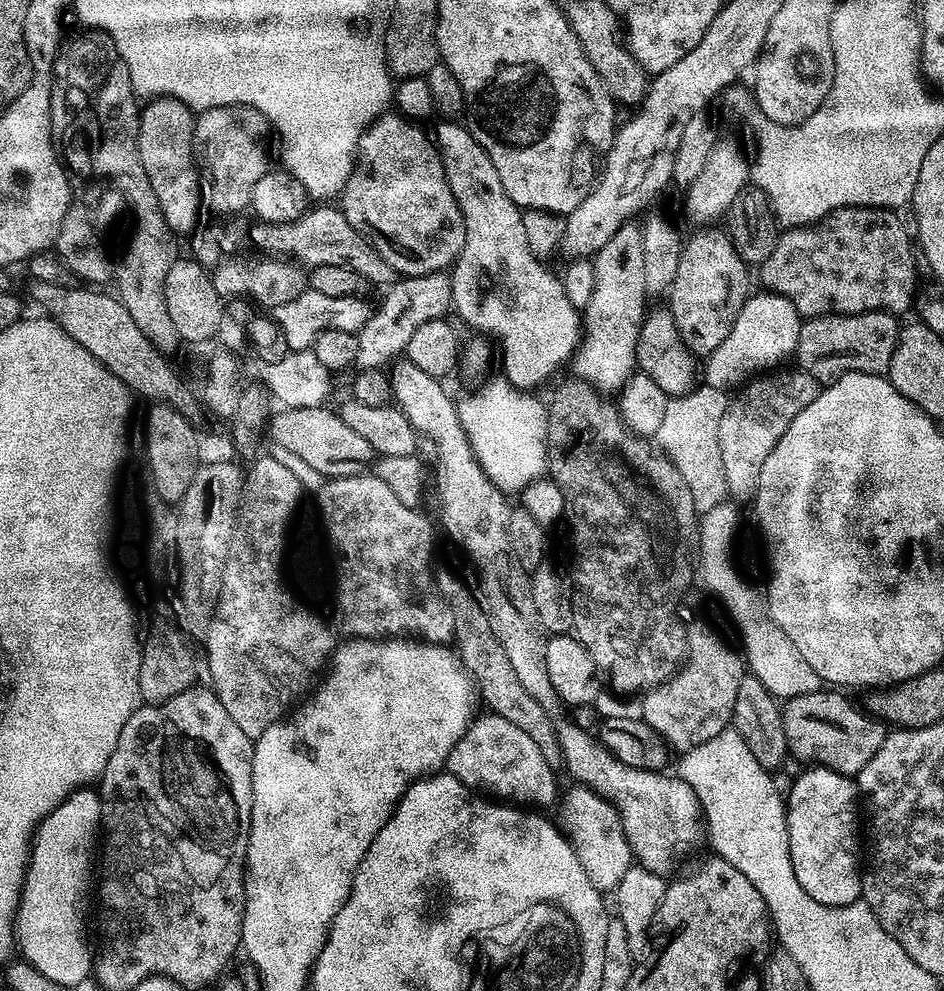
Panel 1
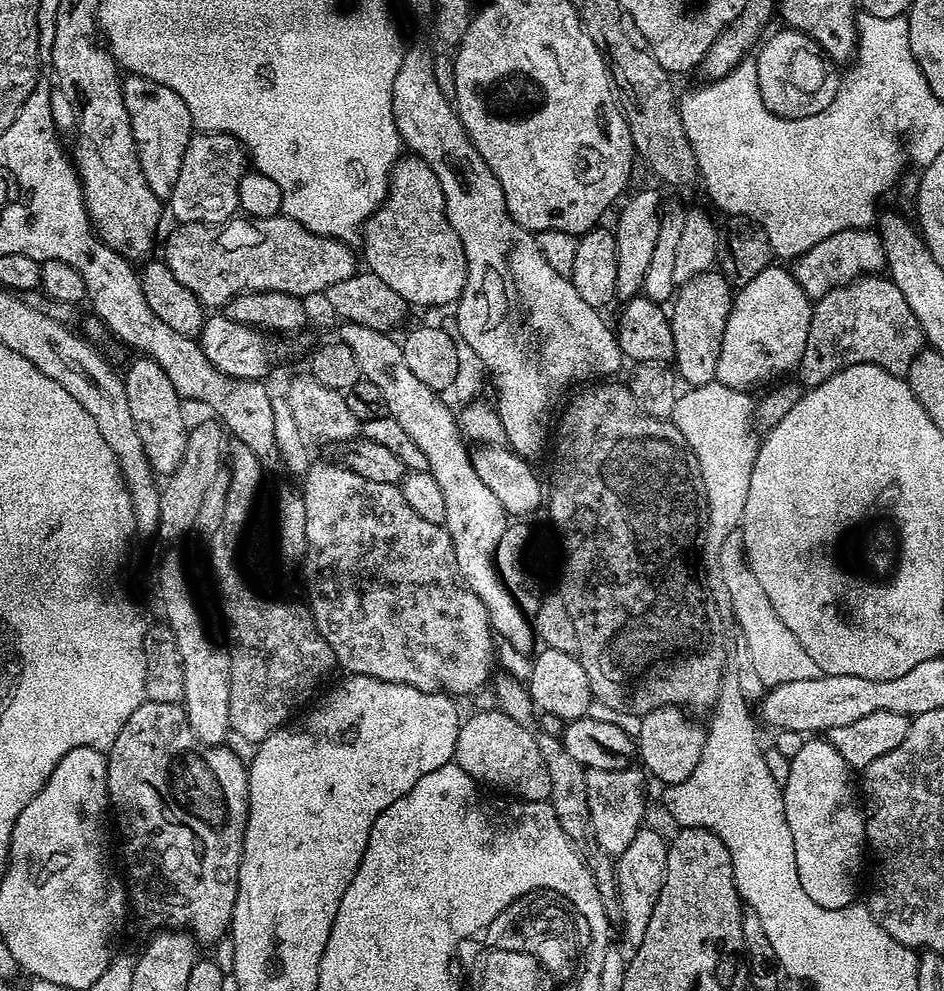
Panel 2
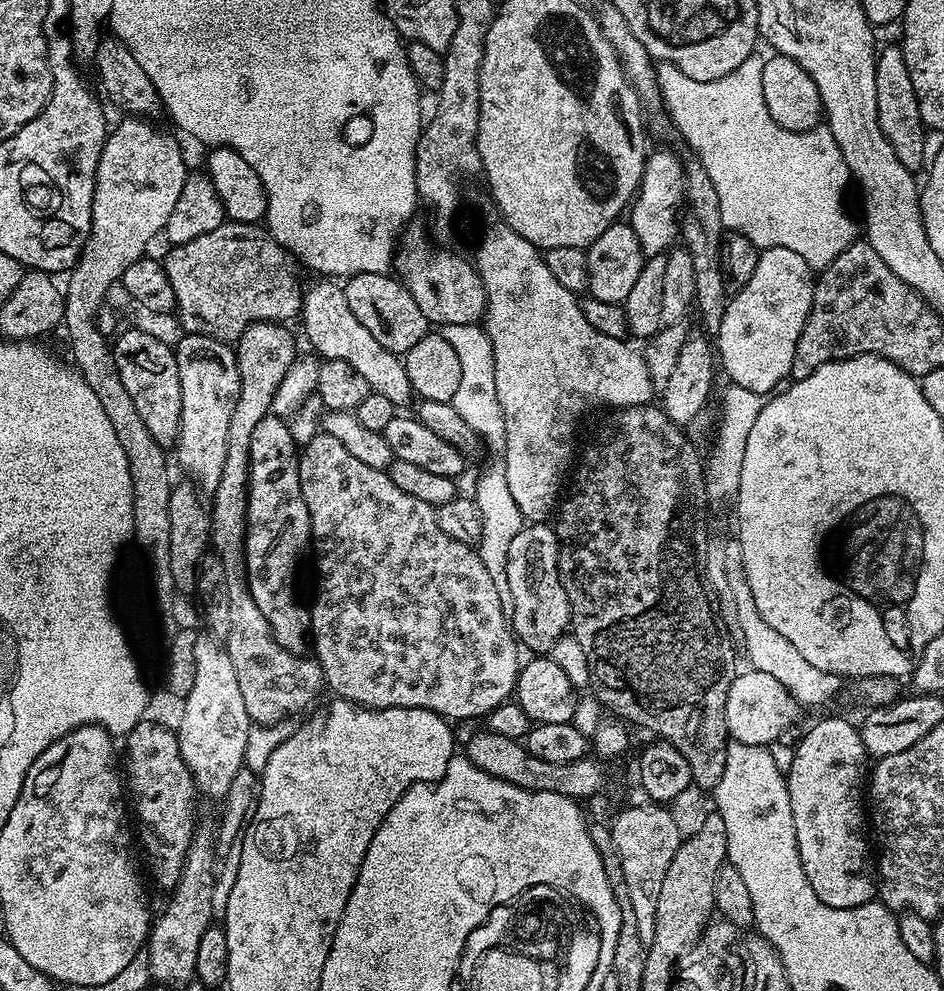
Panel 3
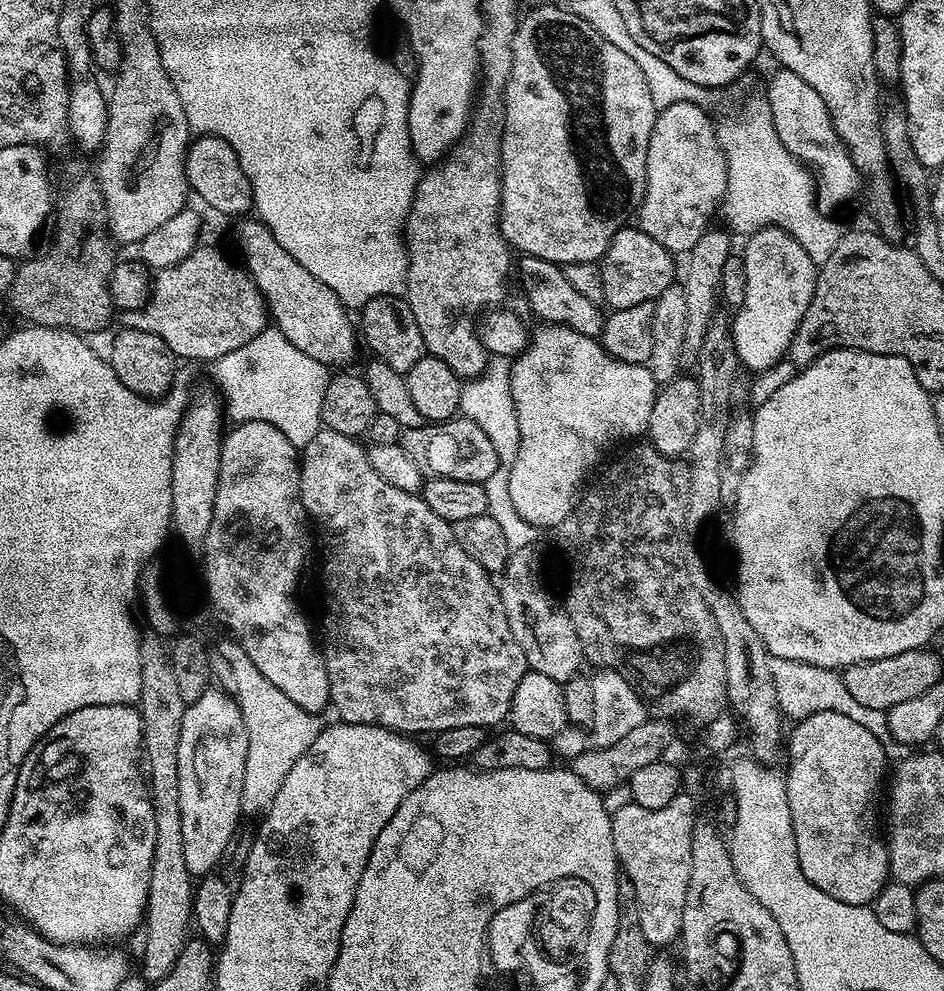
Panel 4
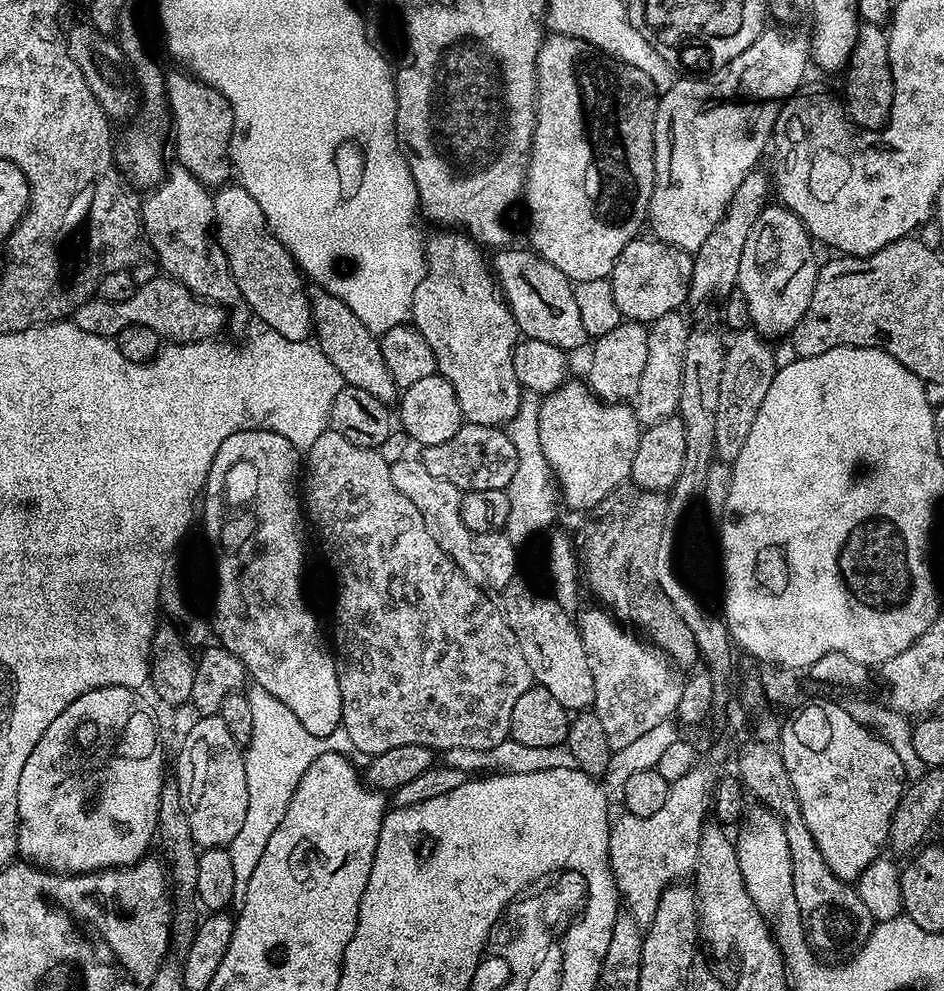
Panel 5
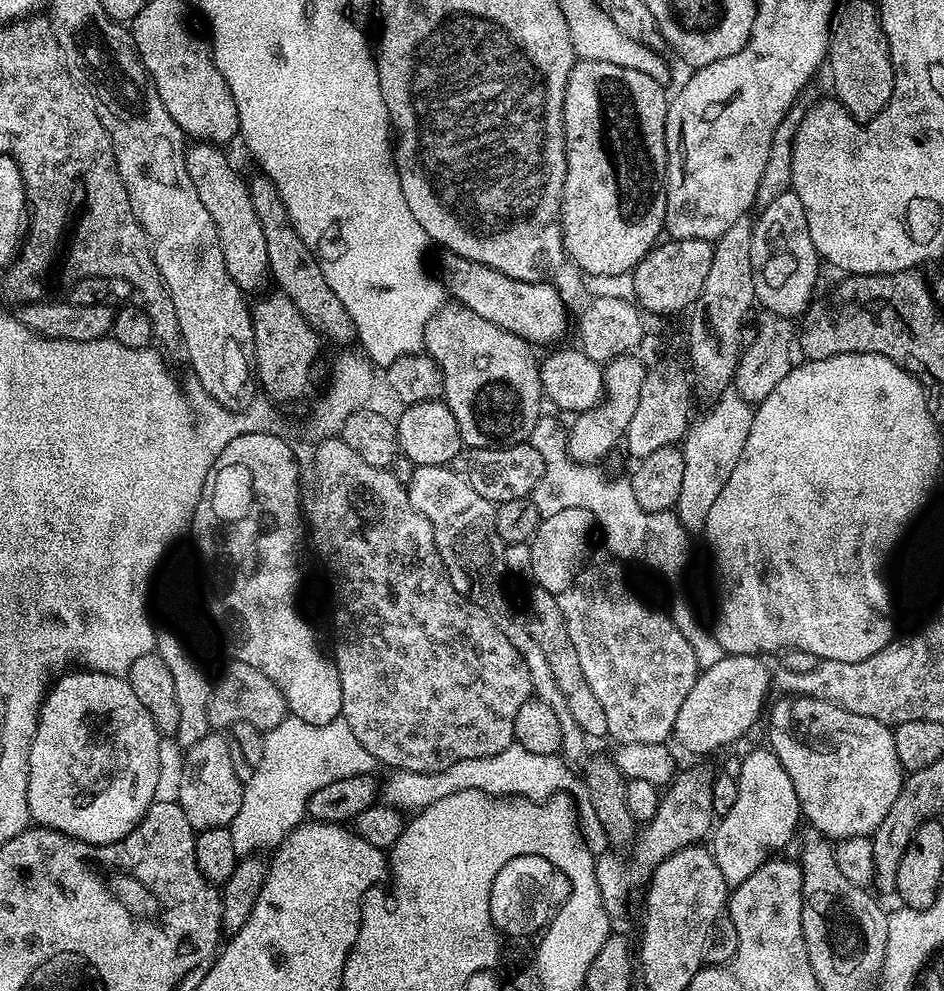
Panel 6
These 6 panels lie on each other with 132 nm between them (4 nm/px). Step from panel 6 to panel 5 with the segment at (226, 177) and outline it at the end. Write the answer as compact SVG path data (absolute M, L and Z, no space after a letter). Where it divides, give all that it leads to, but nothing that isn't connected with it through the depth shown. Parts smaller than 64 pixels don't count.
M229 182L215 189L212 205L216 215L214 235L226 254L241 301L250 309L251 315L253 312L264 323L261 325L265 329L282 334L282 338L309 339L314 325L305 277L282 242L273 236L262 214L262 206L258 206L238 182Z

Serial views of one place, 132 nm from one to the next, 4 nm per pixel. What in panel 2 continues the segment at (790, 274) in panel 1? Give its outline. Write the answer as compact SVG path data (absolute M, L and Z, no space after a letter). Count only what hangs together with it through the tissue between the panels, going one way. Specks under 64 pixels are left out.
M871 227L838 230L830 234L830 238L822 238L822 242L810 246L810 250L795 257L790 264L792 277L813 302L830 294L830 290L846 286L862 276L883 273L885 268L884 243L879 231Z

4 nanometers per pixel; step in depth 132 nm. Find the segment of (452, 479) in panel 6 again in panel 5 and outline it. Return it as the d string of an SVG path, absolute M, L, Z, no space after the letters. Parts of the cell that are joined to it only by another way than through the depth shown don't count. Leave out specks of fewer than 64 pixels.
M423 459L406 460L391 464L390 478L394 478L394 486L418 506L430 534L434 534L434 542L452 560L460 565L460 569L469 574L475 573L478 568L478 556L474 551L474 533L471 532L462 520L462 493L454 486L454 482L446 482L443 478L433 478L426 471Z

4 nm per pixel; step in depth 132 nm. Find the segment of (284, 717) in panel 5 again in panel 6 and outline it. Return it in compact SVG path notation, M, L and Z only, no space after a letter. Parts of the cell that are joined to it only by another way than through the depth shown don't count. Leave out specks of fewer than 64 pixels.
M291 714L285 715L278 726L267 729L263 733L262 760L244 784L242 806L238 806L238 814L234 814L234 822L228 825L230 842L234 842L237 857L243 858L259 853L260 848L272 850L280 841L300 826L306 816L306 807L310 794L318 790L326 782L338 782L338 778L369 775L377 767L376 759L354 738L354 730L350 730L348 723L341 719L330 722L326 726L314 726L302 722Z

